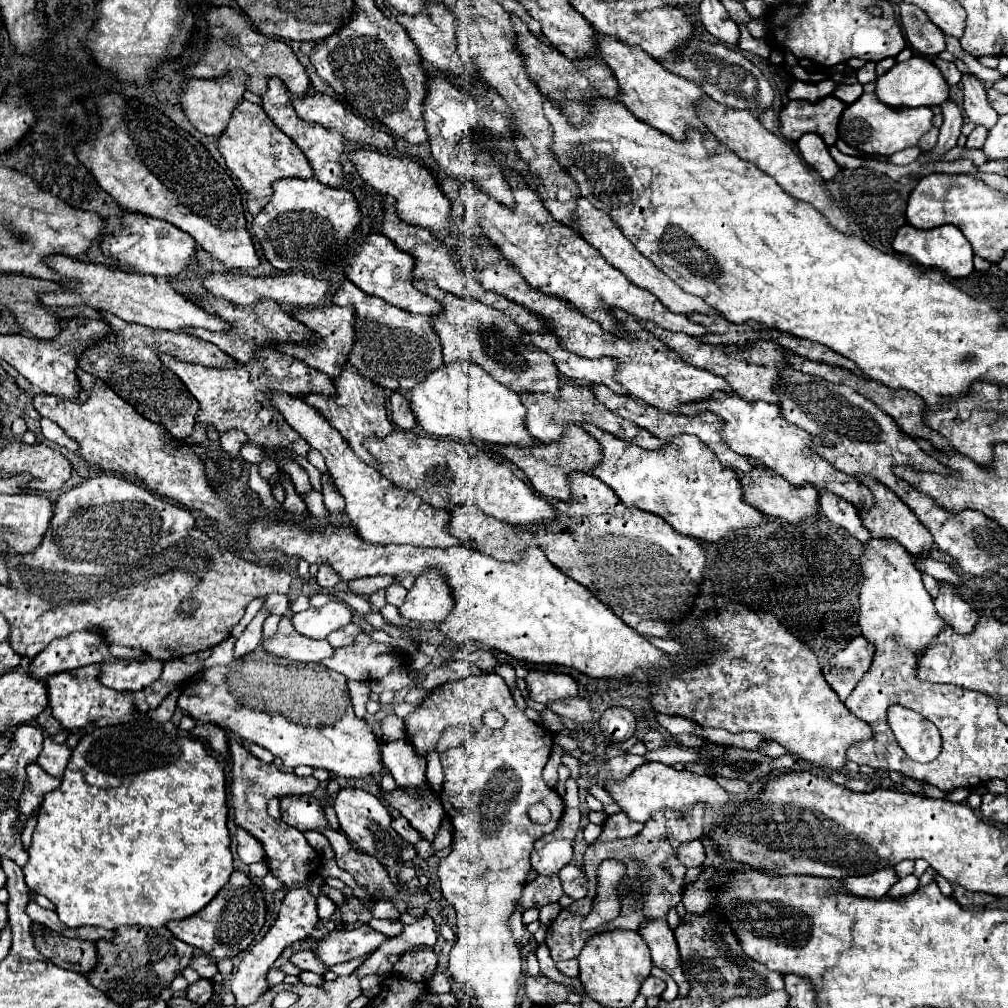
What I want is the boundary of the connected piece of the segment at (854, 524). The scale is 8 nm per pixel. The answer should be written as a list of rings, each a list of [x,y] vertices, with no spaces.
[[[819,489],[819,505],[821,505],[819,507],[821,513],[825,513],[829,521],[833,521],[833,523],[841,525],[843,529],[847,529],[861,543],[869,543],[871,541],[869,531],[861,525],[861,519],[857,517],[855,507],[851,503],[847,503],[845,499],[839,499],[831,491]]]

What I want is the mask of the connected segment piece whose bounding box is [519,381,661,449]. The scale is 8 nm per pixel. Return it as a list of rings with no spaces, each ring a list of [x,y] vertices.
[[[565,381],[559,387],[559,393],[556,395],[550,393],[524,393],[519,395],[521,403],[527,407],[527,415],[525,415],[525,427],[529,429],[529,435],[533,435],[533,439],[541,441],[541,443],[549,443],[549,441],[557,441],[557,437],[561,435],[561,429],[569,423],[581,425],[581,423],[593,423],[601,429],[605,429],[607,433],[629,441],[633,445],[639,445],[643,449],[659,449],[661,447],[661,439],[653,437],[649,431],[637,427],[635,423],[617,417],[613,411],[609,411],[605,405],[597,403],[597,399],[593,399],[593,393],[589,387],[579,385],[575,381]]]

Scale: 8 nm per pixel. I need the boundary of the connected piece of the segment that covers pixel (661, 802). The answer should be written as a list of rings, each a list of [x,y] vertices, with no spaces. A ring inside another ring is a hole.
[[[645,763],[631,771],[621,781],[605,781],[605,791],[613,797],[613,801],[621,807],[623,813],[627,813],[629,819],[645,823],[653,811],[673,809],[681,813],[689,813],[695,801],[703,801],[707,809],[719,809],[725,801],[729,801],[729,793],[723,791],[717,781],[709,775],[697,775],[691,771],[677,771],[675,767],[667,767],[663,763]]]

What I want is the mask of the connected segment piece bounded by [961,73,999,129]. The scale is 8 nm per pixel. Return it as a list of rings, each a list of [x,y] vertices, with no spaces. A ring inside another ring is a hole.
[[[963,73],[961,81],[963,81],[963,93],[965,93],[963,107],[965,107],[969,121],[973,121],[975,125],[983,125],[985,129],[995,125],[999,115],[993,111],[993,107],[989,107],[987,93],[981,81],[971,73]]]

